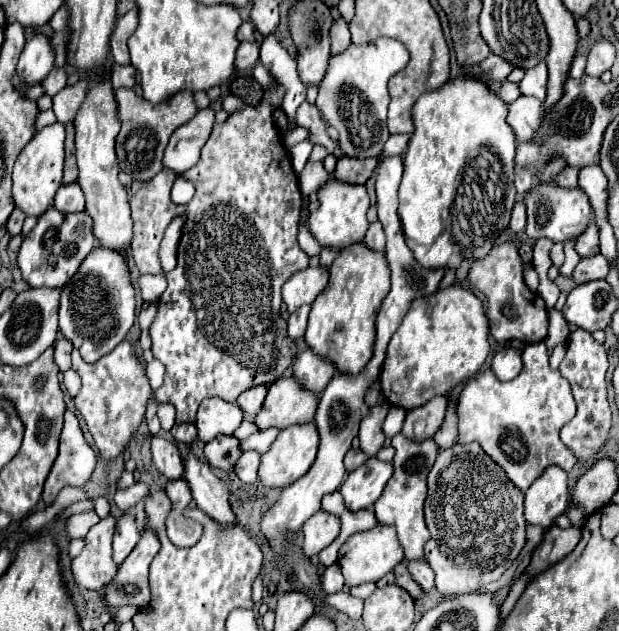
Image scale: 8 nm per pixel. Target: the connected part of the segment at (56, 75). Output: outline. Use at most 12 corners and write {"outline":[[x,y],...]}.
{"outline":[[53,68],[41,82],[47,96],[55,96],[67,84],[67,74]]}

